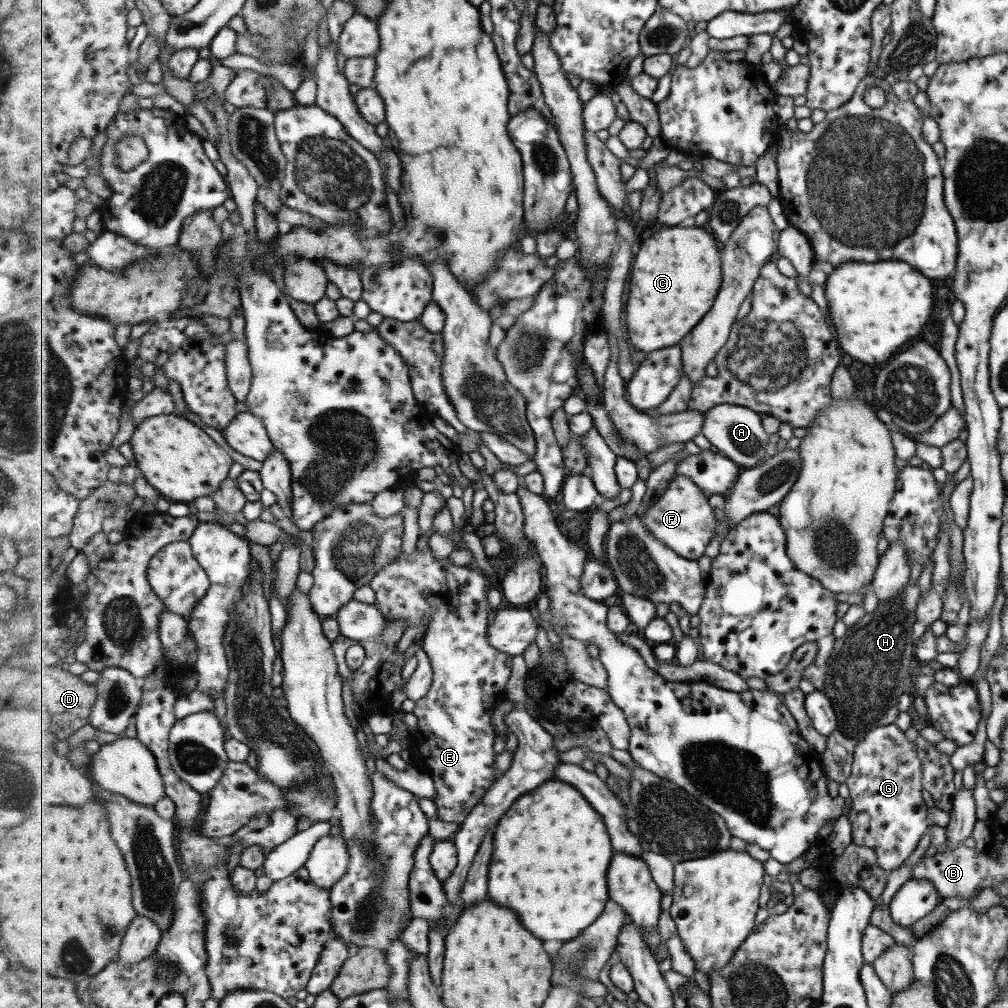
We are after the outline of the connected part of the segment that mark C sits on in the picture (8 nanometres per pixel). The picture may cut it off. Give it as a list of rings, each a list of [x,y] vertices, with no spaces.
[[[689,222],[661,230],[641,246],[627,302],[629,338],[636,350],[652,353],[679,344],[711,310],[724,279],[720,242],[715,233]]]

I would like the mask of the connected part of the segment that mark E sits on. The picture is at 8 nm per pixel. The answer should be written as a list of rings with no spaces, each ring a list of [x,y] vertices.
[[[429,540],[423,542],[427,552],[417,550],[409,556],[404,554],[399,560],[392,560],[387,568],[376,573],[370,585],[377,595],[376,605],[387,619],[403,619],[411,627],[416,627],[423,624],[425,614],[430,615],[420,646],[431,659],[434,682],[429,694],[416,702],[413,714],[417,716],[418,726],[413,731],[413,736],[423,741],[419,751],[430,768],[429,775],[437,787],[433,799],[438,808],[438,818],[461,826],[501,776],[501,772],[495,774],[495,730],[491,724],[491,714],[503,700],[507,700],[503,692],[511,678],[513,657],[497,650],[488,641],[492,608],[487,595],[493,586],[500,587],[500,578],[490,578],[475,566],[455,566],[445,555],[444,558],[437,559],[429,546]]]

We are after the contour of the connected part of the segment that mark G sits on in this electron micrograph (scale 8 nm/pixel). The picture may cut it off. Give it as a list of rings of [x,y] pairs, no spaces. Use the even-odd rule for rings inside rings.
[[[895,723],[872,728],[854,746],[850,775],[844,783],[851,798],[851,842],[871,848],[879,868],[885,872],[899,868],[929,826],[927,807],[921,799],[921,767],[915,744],[905,739]]]

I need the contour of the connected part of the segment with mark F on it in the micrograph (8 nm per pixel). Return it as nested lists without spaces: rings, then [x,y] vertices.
[[[674,476],[661,498],[640,516],[653,537],[659,539],[663,546],[669,547],[687,560],[699,560],[705,554],[711,539],[715,537],[715,508],[709,504],[703,489],[689,476]]]

